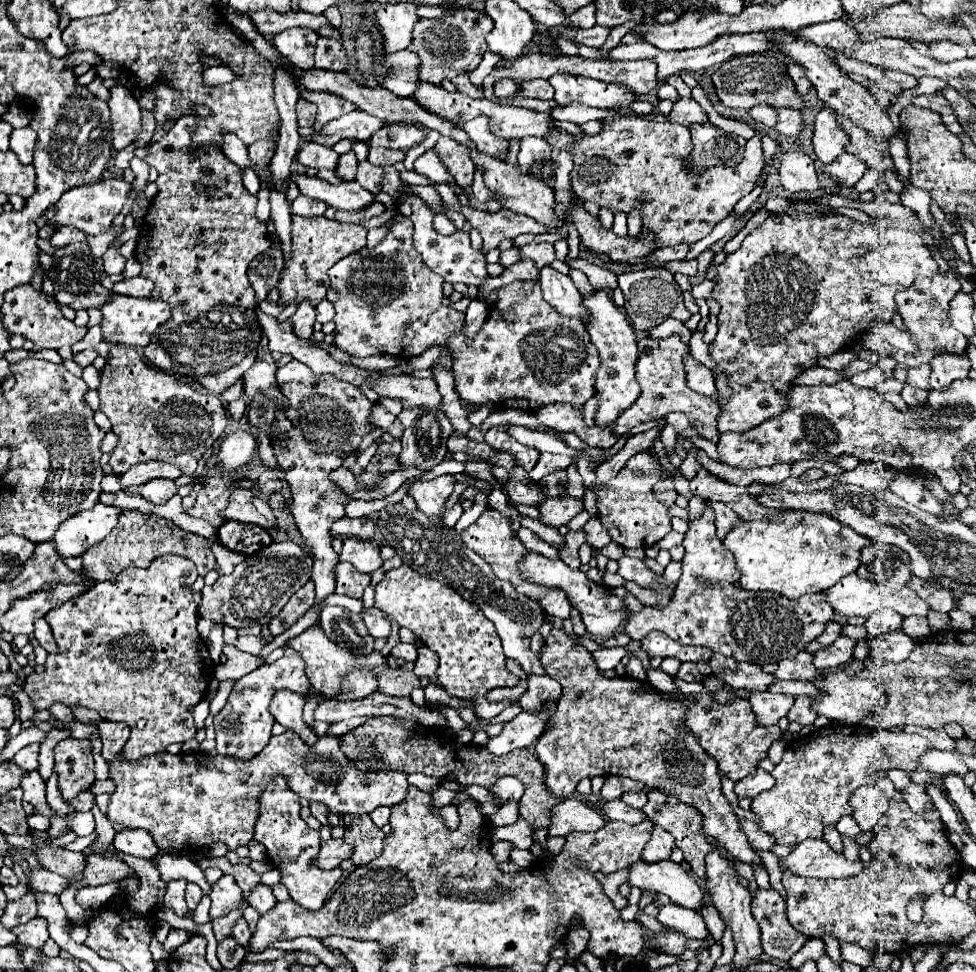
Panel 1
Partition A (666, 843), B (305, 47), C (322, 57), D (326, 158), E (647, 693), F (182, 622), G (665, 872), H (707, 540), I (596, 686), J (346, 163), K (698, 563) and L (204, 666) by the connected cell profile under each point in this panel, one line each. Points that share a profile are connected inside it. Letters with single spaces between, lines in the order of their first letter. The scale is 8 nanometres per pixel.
A
B
C
D
E I
F L
G
H K
J

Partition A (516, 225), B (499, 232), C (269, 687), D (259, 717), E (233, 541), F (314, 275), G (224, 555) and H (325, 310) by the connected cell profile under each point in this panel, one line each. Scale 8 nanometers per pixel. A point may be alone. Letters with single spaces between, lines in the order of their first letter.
A B
C D
E
F
G
H

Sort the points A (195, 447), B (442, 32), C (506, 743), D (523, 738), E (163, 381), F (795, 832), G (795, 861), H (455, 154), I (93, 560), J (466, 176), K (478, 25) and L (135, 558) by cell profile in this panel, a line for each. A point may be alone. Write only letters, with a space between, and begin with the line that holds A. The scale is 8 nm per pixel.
A E
B K
C D
F
G
H J
I L

